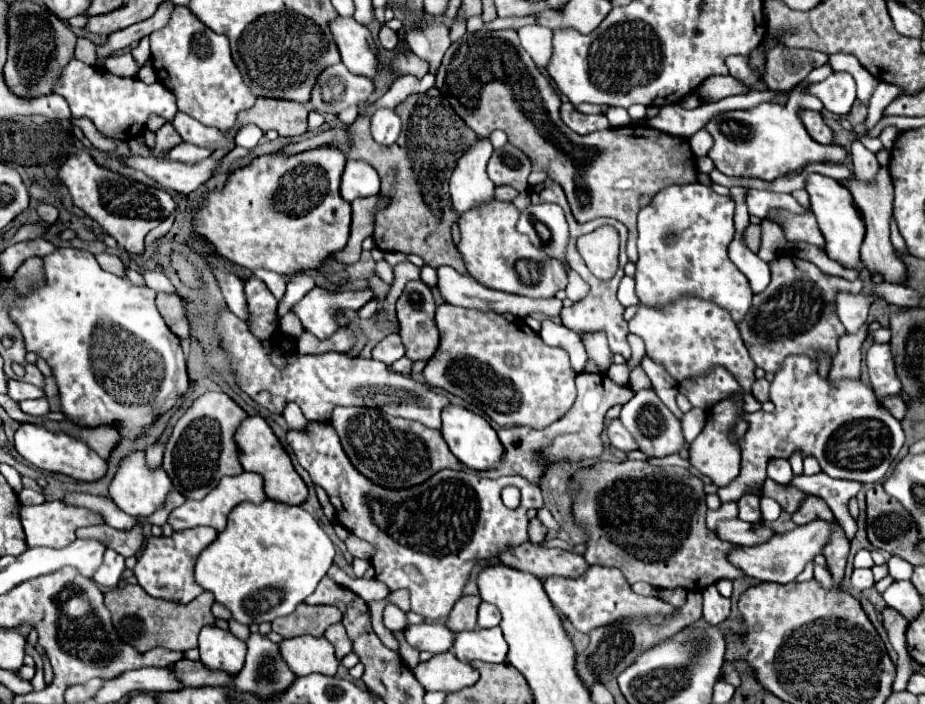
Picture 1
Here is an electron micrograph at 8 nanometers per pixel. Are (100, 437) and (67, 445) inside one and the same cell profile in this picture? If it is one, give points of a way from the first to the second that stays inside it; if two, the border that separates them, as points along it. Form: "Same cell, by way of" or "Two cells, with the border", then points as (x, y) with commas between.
Two cells, with the border (41, 422), (42, 425), (49, 427), (51, 430), (63, 429), (70, 435), (76, 436), (97, 452), (103, 460), (107, 461)

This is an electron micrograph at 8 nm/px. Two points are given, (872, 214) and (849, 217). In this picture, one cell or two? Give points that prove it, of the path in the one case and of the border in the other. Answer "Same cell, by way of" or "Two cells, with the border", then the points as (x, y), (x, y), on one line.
Two cells, with the border (847, 187), (847, 190), (849, 190), (850, 195), (853, 197), (855, 206), (857, 206), (863, 217), (866, 228), (865, 237), (860, 249), (861, 266)

